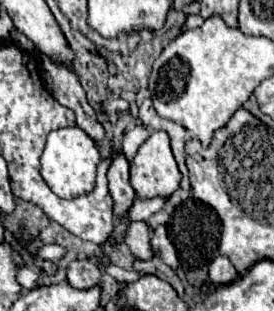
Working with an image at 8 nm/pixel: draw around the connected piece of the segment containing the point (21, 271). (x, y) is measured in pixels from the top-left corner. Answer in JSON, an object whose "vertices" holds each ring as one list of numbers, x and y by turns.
{"vertices":[[19,265,19,267,17,267,17,281,19,281,21,287,25,287,25,289,33,289,33,287,37,285,37,275,35,275,29,267]]}

